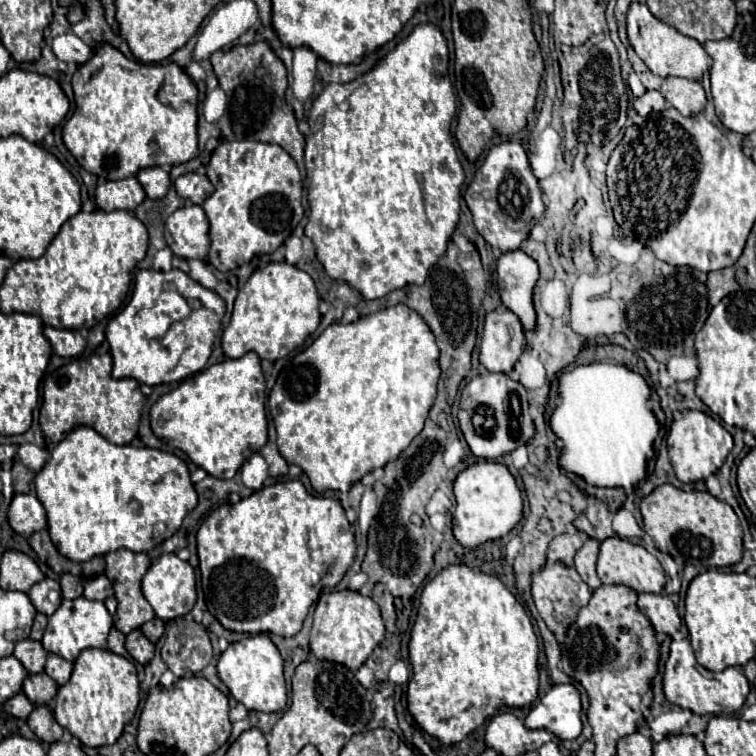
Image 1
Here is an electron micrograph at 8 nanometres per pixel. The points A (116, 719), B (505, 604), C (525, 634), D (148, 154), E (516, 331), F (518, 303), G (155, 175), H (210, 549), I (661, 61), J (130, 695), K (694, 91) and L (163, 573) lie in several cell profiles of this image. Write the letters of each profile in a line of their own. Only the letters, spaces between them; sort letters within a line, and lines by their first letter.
A J
B C
D
E
F
G
H
I
K
L

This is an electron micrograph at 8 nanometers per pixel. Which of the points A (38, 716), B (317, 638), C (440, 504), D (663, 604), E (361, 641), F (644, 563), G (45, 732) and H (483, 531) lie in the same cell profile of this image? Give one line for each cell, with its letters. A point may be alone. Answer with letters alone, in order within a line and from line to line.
A G
B E
C
D
F
H

